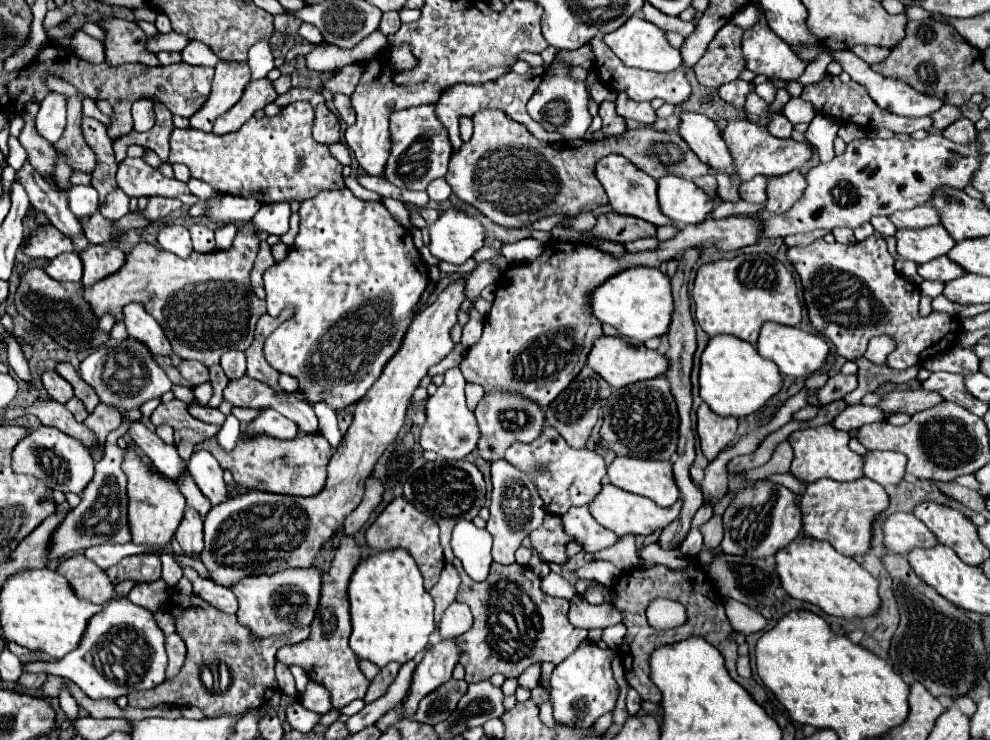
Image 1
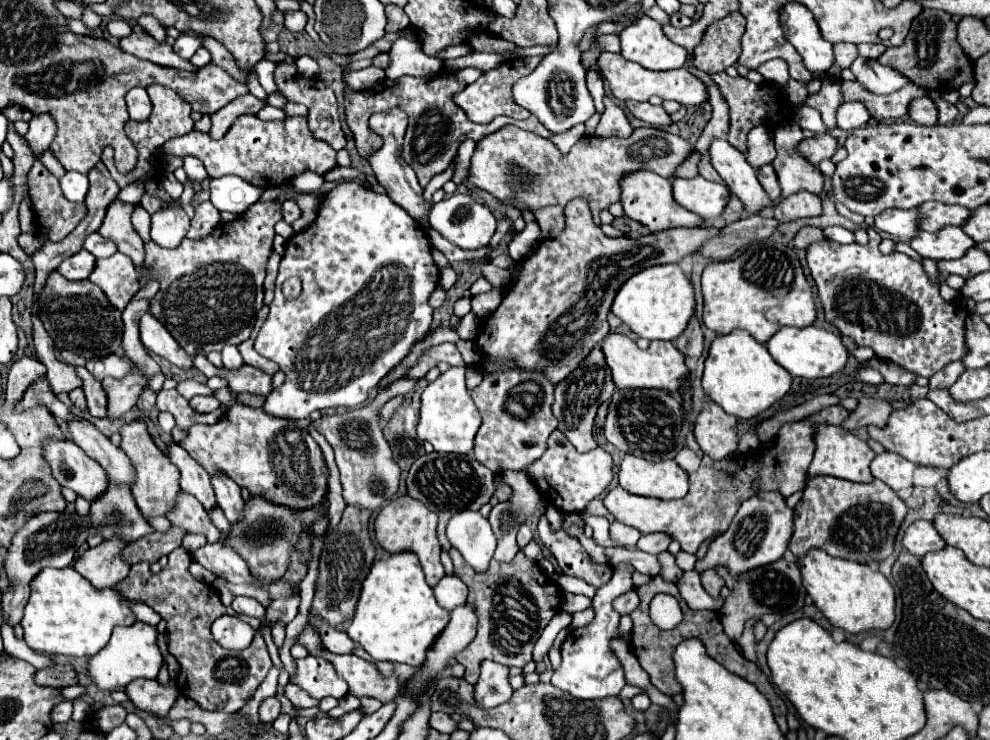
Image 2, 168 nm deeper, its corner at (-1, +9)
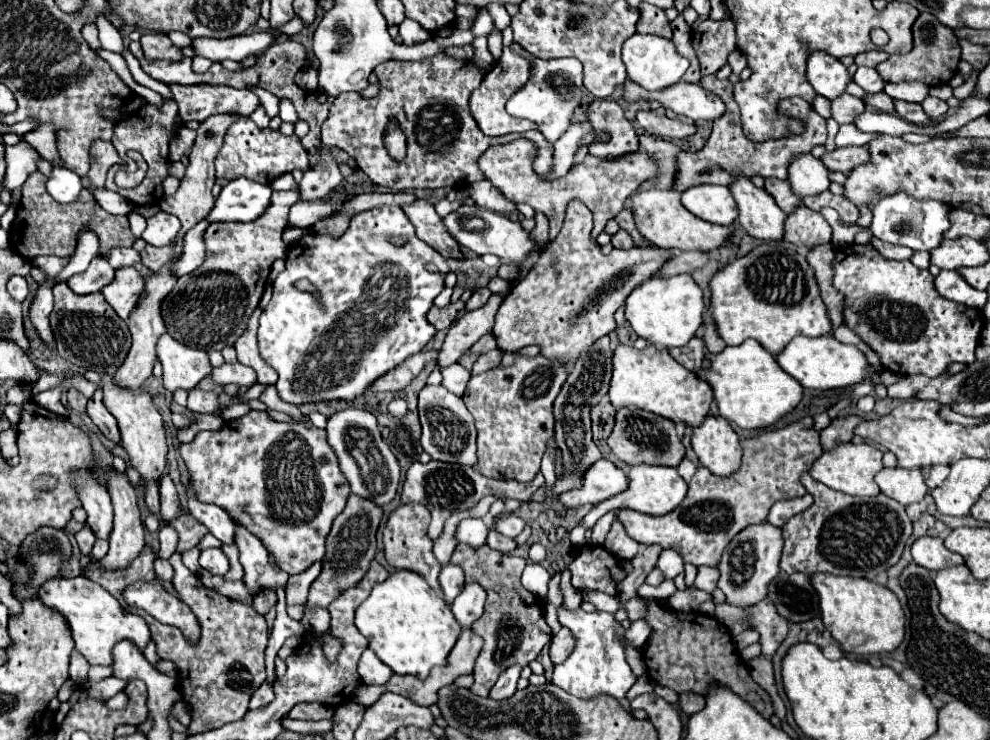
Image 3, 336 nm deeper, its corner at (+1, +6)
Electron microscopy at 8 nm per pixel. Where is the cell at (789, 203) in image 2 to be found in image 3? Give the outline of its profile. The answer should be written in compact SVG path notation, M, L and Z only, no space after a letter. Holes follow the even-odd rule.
M804 204L786 220L784 240L790 244L812 250L820 244L828 244L830 236L832 236L832 228L824 220L824 216L820 212L812 212Z

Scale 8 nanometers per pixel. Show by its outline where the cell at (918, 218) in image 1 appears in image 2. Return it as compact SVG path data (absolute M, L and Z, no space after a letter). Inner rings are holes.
M926 201L916 207L920 215L920 227L924 231L938 231L944 225L964 225L970 217L970 209L960 205L946 205L936 201Z

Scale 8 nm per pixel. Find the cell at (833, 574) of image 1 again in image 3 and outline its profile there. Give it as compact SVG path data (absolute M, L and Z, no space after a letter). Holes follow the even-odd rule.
M834 574L812 576L812 582L820 594L820 610L822 610L824 626L842 648L848 648L846 640L852 632L862 632L866 636L866 642L854 648L854 652L858 654L892 652L902 644L906 634L904 610L896 594L890 592L886 586L880 586L866 578L846 578Z

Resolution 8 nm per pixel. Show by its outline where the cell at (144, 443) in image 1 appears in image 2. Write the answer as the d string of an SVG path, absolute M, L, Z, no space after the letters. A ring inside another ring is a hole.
M174 441L168 443L168 457L180 471L180 487L182 487L182 491L192 493L204 505L204 509L214 507L216 499L214 499L214 491L212 491L212 485L210 485L210 475L206 473L206 469L200 467L200 463L196 463Z

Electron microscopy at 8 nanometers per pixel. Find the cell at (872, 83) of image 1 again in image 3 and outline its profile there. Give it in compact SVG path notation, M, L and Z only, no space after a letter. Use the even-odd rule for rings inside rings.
M860 66L854 74L854 82L858 86L862 86L866 92L870 94L876 94L876 92L882 92L884 90L884 80L878 76L878 72L874 68L868 68L868 66Z

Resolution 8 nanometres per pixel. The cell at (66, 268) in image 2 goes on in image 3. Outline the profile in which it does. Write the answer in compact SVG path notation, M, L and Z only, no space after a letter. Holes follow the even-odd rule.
M96 256L88 270L82 272L82 274L76 274L72 276L66 284L70 286L72 292L76 294L94 294L94 292L100 292L106 284L110 284L114 280L114 268L108 264L108 260Z

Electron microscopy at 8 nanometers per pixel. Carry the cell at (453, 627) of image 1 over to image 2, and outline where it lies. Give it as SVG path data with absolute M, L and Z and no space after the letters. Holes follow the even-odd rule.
M448 575L448 577L442 577L440 583L434 587L434 595L440 607L444 607L446 611L452 611L466 603L468 589L456 575Z

